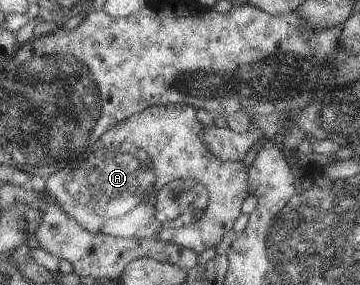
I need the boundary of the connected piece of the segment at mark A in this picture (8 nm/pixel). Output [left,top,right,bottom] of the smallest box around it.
[46,104,251,253]

